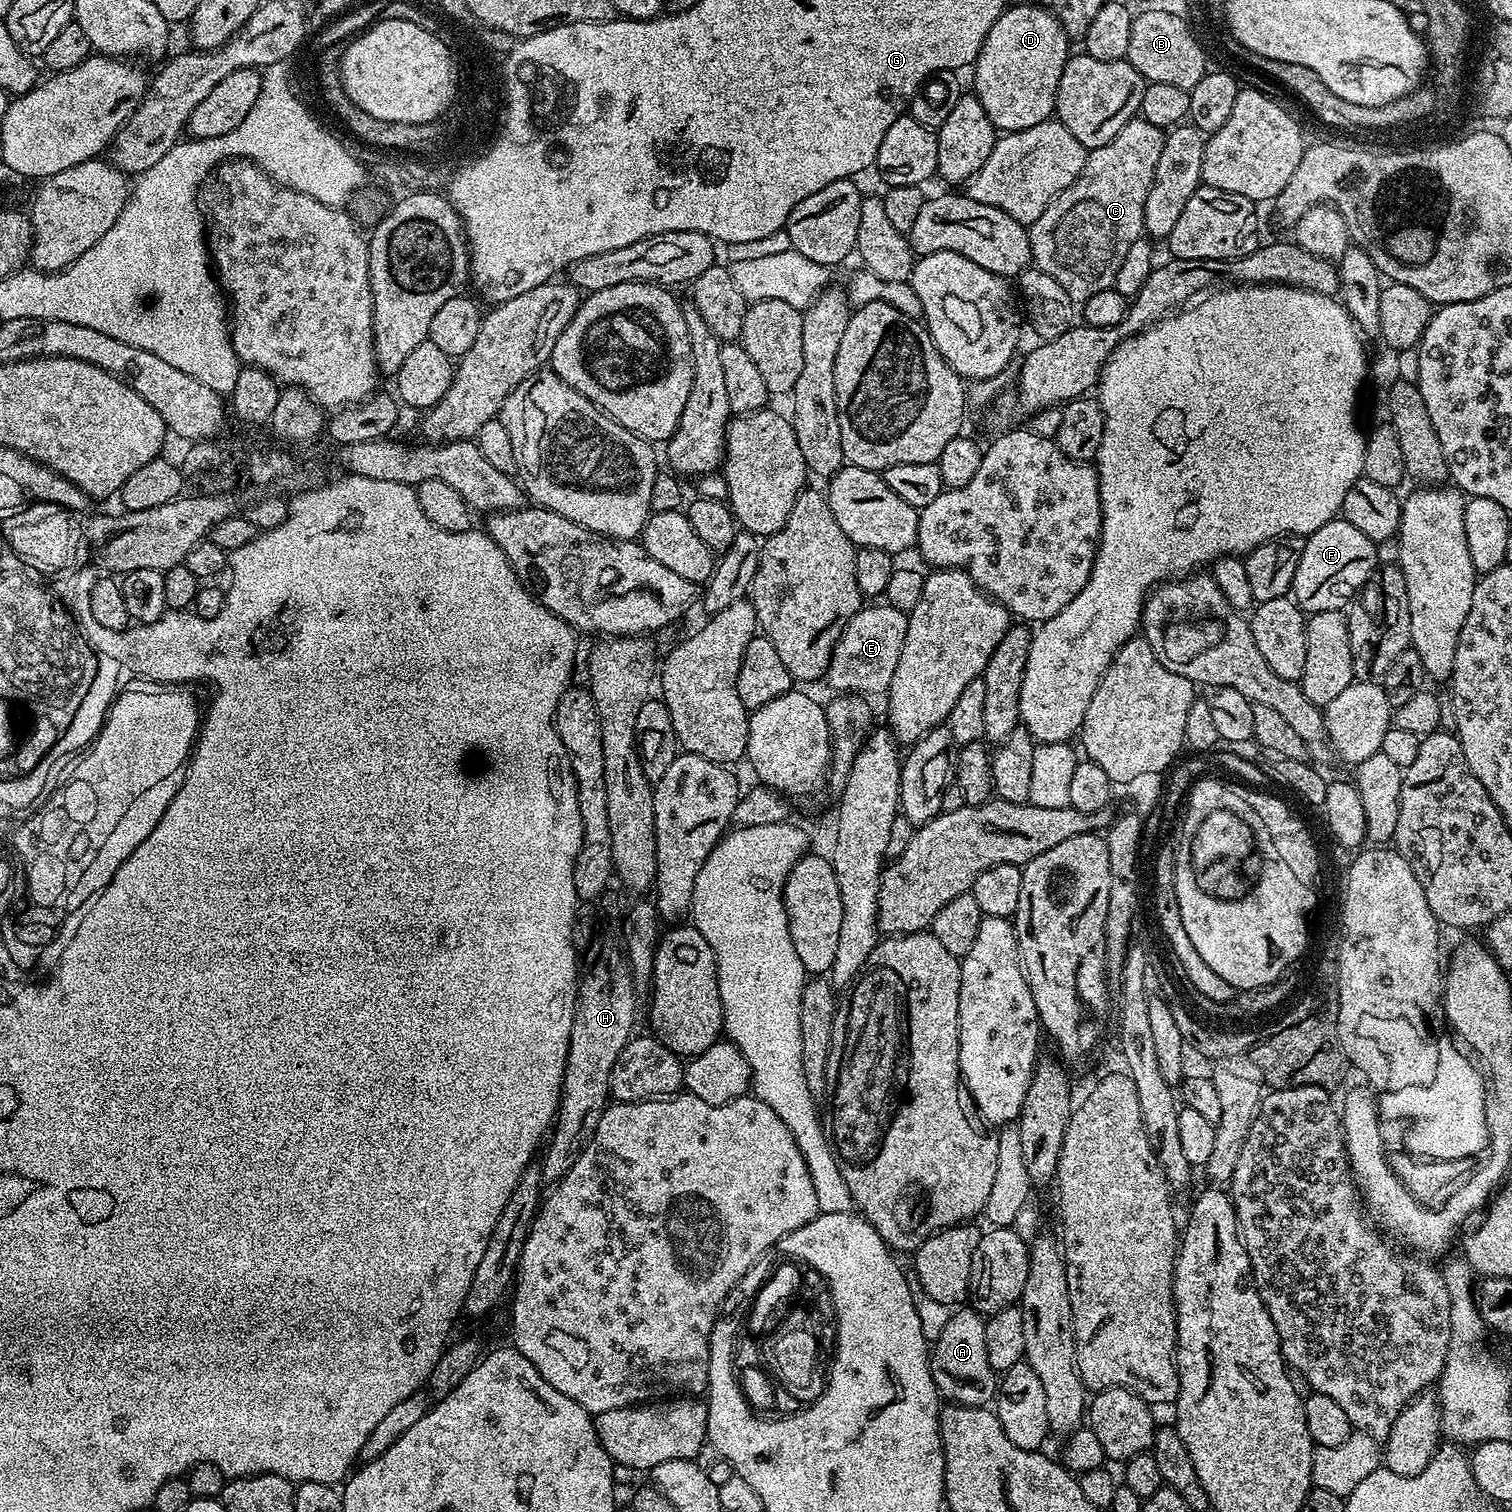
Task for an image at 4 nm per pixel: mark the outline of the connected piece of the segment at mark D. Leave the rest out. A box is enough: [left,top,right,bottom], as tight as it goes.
[971,2,1070,134]

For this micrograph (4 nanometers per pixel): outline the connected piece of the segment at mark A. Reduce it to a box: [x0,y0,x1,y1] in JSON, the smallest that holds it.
[931,1307,998,1408]

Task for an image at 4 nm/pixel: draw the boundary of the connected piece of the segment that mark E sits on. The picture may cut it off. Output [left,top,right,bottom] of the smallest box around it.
[826,602,908,694]

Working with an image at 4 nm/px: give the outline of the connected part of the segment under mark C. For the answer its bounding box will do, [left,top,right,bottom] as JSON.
[1027,118,1165,302]

